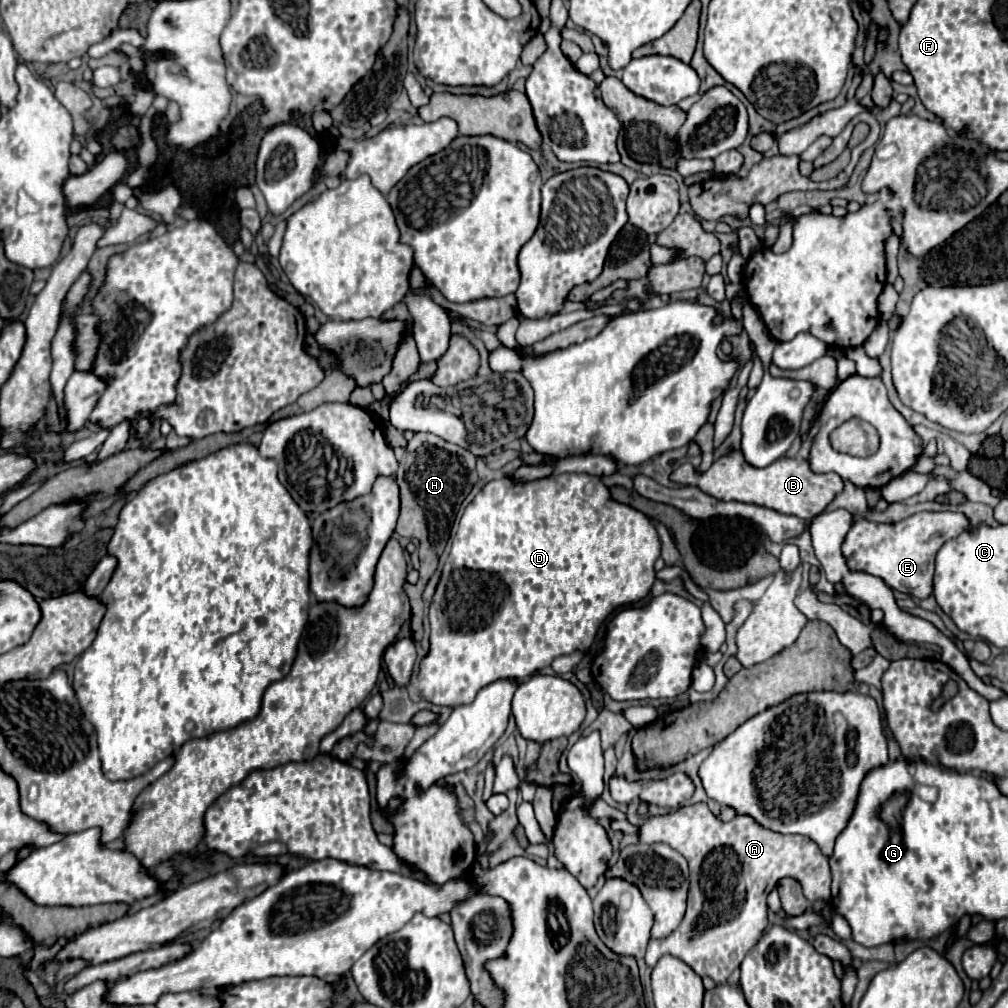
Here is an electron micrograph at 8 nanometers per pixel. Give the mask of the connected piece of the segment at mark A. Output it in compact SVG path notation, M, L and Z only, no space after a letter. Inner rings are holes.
M694 803L688 807L680 807L674 813L648 817L640 825L640 841L642 843L666 843L678 853L684 855L690 867L690 889L688 889L688 909L674 933L664 939L650 939L646 949L646 965L654 967L654 963L662 955L674 955L688 963L700 977L710 977L714 983L726 983L730 973L740 967L746 953L758 943L766 925L768 925L768 905L766 895L776 887L778 879L792 877L800 881L804 889L804 897L814 903L818 899L830 899L830 865L822 855L818 845L804 835L782 835L772 829L762 827L750 815L736 815L732 821L720 821L706 803Z

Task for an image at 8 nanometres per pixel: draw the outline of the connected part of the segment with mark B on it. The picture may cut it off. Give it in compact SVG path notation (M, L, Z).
M734 451L730 455L720 457L712 463L712 467L706 473L698 473L692 465L680 465L674 469L672 481L684 483L684 485L698 485L708 495L722 499L722 501L742 501L742 503L754 503L768 509L774 509L784 515L796 515L800 519L814 519L820 515L832 499L844 489L844 481L838 473L814 473L810 465L804 459L790 459L780 457L772 465L764 469L750 467L740 451Z

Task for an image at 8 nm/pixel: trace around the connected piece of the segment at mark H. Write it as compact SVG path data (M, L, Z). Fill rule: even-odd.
M414 433L414 437L408 441L406 453L408 455L400 459L400 467L396 471L402 501L396 533L408 539L414 537L418 541L420 563L426 561L438 567L436 559L440 559L446 547L456 511L478 481L476 457L470 451L430 433Z

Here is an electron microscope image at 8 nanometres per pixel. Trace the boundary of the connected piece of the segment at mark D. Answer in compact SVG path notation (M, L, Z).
M562 473L562 475L550 475L550 477L544 477L538 481L530 481L524 485L514 483L508 477L504 477L500 481L490 481L474 497L474 501L466 507L458 533L456 533L456 539L452 543L450 555L442 567L440 583L432 597L430 615L428 615L430 617L430 651L420 661L420 669L418 669L420 697L432 705L458 707L464 703L472 703L474 695L492 681L498 681L498 679L524 681L526 677L548 667L560 655L568 655L576 649L588 651L588 647L592 645L592 641L598 633L598 627L616 609L634 605L636 601L644 599L650 593L652 583L656 579L654 563L658 557L660 557L660 539L658 539L658 533L656 533L654 525L650 523L650 519L646 515L642 515L640 511L632 509L630 505L622 505L622 503L614 501L610 495L610 489L602 483L600 477L586 475L586 473Z

